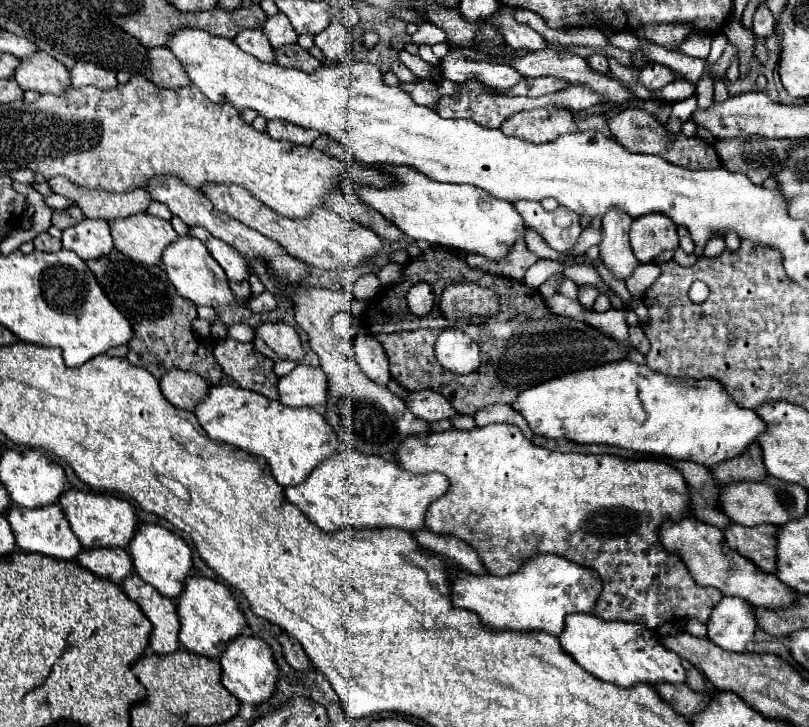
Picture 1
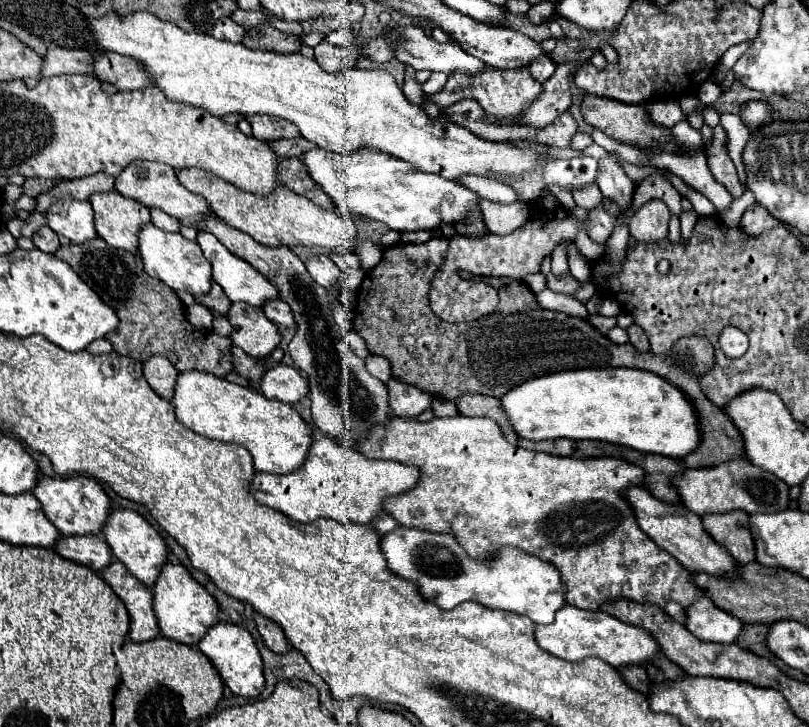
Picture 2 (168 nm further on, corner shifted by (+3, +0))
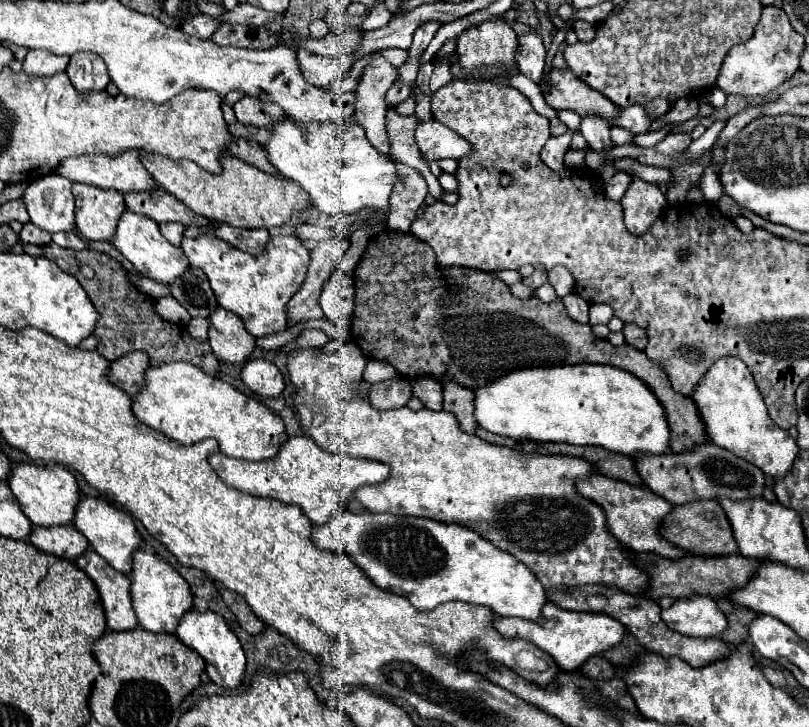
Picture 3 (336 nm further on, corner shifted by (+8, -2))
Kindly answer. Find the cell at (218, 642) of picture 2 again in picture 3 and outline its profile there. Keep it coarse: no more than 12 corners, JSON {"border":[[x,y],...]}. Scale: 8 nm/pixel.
{"border":[[190,610],[176,636],[206,660],[206,674],[236,690],[246,656],[226,620]]}

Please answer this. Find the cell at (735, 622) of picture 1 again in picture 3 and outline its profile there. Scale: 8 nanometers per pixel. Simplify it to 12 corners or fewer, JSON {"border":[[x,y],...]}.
{"border":[[676,600],[662,610],[668,628],[716,638],[728,620],[714,600]]}

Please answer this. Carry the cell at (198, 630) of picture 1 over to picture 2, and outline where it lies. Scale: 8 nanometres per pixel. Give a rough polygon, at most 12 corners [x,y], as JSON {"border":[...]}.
{"border":[[165,562],[151,592],[165,638],[195,646],[219,620],[215,598]]}

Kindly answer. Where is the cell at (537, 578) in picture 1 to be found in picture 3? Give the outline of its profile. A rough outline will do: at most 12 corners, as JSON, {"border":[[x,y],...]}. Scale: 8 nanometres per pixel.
{"border":[[342,512],[314,526],[418,610],[538,620],[544,586],[466,526]]}

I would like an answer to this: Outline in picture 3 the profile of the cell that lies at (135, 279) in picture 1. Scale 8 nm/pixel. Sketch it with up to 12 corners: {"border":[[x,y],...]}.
{"border":[[40,248],[72,274],[100,314],[98,352],[134,350],[152,366],[188,362],[210,376],[208,342],[154,310],[128,270],[92,248]]}

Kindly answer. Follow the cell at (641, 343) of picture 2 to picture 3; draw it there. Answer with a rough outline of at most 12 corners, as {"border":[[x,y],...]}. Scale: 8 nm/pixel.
{"border":[[624,324],[626,344],[644,350],[646,332],[636,324]]}

